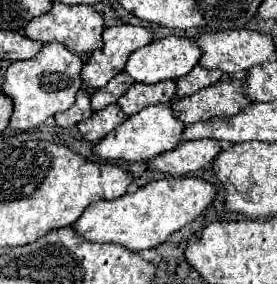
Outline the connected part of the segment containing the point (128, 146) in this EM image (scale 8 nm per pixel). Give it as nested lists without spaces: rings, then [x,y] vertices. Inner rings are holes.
[[[170,103],[150,105],[142,111],[138,111],[136,115],[130,115],[128,121],[118,125],[110,135],[106,135],[100,143],[96,143],[94,153],[100,159],[106,159],[106,161],[118,161],[118,159],[124,159],[124,161],[150,161],[156,155],[172,151],[174,147],[178,147],[182,143],[184,129],[186,129],[184,123],[174,117],[174,111],[172,111]]]

